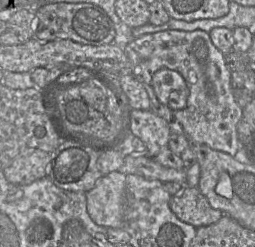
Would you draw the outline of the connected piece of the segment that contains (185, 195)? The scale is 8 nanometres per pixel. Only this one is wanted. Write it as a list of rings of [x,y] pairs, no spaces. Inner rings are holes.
[[[186,186],[181,194],[171,196],[169,205],[178,219],[195,228],[214,224],[223,216],[211,207],[198,187]]]

